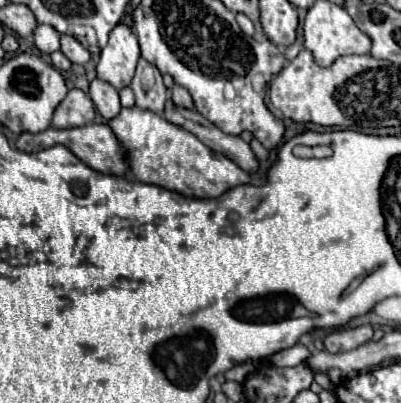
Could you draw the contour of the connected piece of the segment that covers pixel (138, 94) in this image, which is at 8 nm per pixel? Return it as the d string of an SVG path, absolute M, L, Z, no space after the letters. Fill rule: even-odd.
M143 57L137 63L137 73L131 81L131 89L135 93L135 101L137 107L145 109L145 111L153 111L157 115L163 113L165 103L167 103L167 87L163 85L163 77L159 73L159 69L145 61Z

